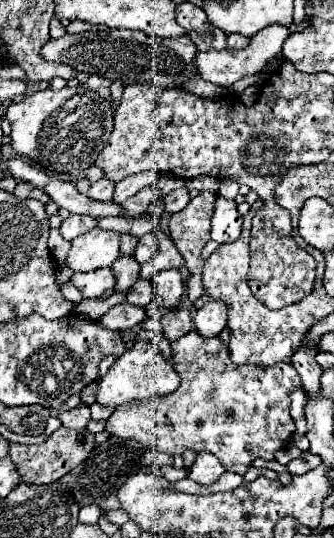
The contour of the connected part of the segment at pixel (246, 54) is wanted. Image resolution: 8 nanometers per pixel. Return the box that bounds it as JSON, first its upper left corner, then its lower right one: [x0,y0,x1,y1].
[195,24,291,88]

